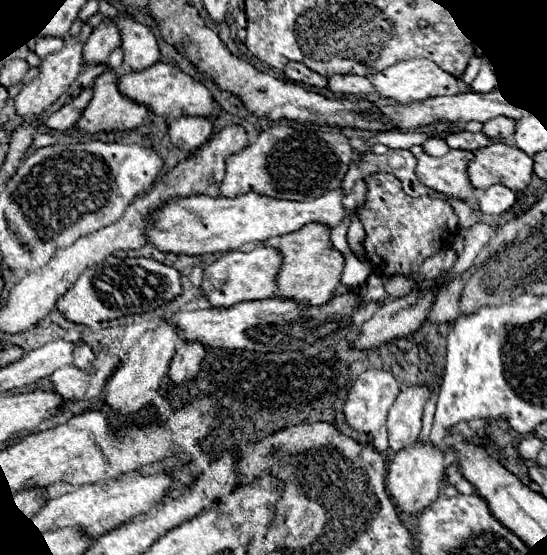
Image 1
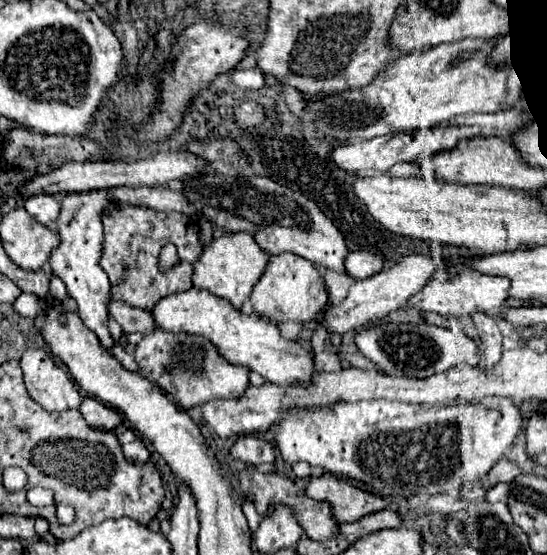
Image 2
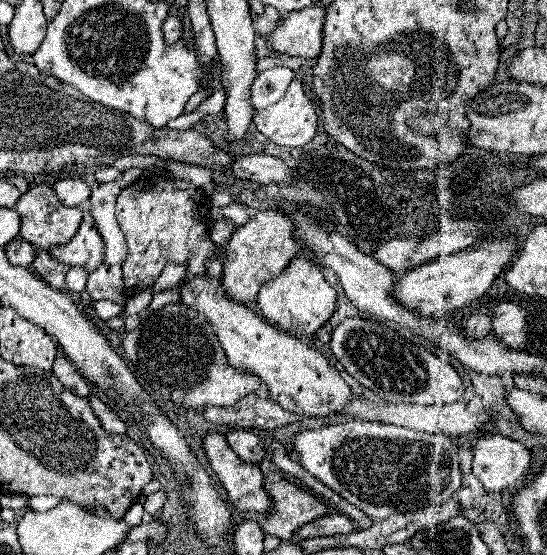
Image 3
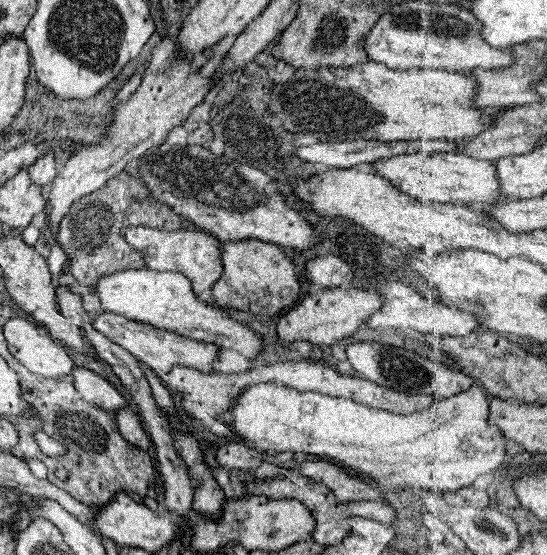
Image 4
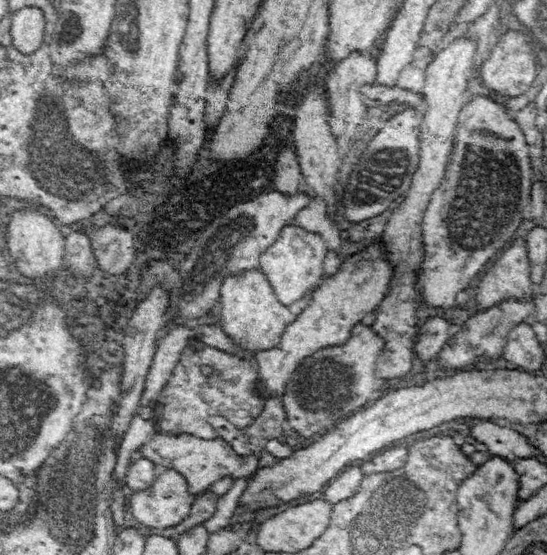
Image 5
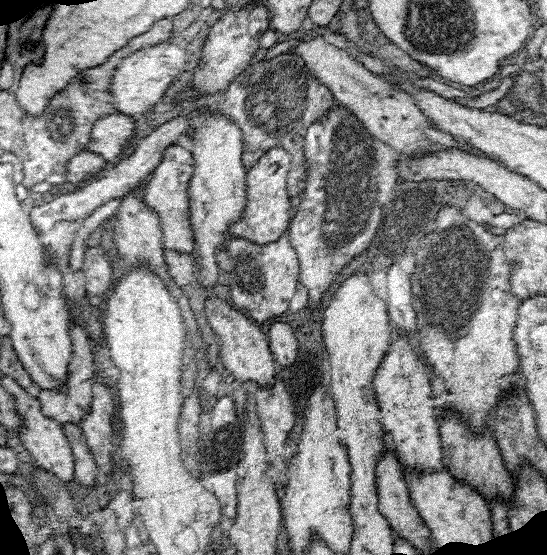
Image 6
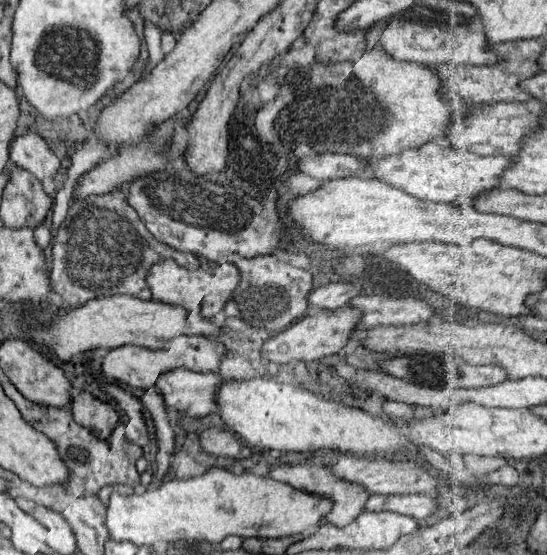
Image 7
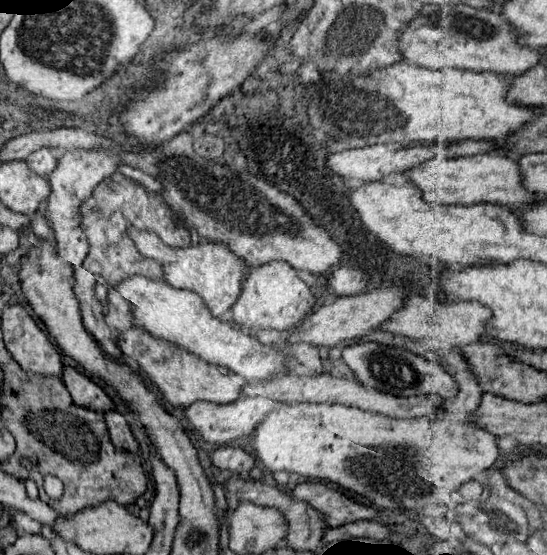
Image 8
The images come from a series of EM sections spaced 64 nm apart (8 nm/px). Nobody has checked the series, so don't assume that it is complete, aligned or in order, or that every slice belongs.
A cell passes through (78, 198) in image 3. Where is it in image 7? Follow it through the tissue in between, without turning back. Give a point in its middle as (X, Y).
(31, 154)

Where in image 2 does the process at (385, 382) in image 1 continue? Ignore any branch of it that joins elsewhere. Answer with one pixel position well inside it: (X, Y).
(251, 114)

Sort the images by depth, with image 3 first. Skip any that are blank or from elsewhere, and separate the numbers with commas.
3, 1, 5, 2, 8, 4, 6, 7

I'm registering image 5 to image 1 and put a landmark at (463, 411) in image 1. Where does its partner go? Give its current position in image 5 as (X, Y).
(39, 311)

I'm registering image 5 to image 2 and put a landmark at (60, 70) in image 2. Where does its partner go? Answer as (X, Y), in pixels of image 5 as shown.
(14, 405)

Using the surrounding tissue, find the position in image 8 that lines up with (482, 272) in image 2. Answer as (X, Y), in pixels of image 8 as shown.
(472, 298)

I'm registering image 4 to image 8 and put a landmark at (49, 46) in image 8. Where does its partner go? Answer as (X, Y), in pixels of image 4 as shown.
(78, 39)

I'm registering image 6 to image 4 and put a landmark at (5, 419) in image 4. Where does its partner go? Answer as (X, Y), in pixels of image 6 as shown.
(45, 48)

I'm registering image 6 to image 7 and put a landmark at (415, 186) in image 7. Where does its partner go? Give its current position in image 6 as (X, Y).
(386, 364)

